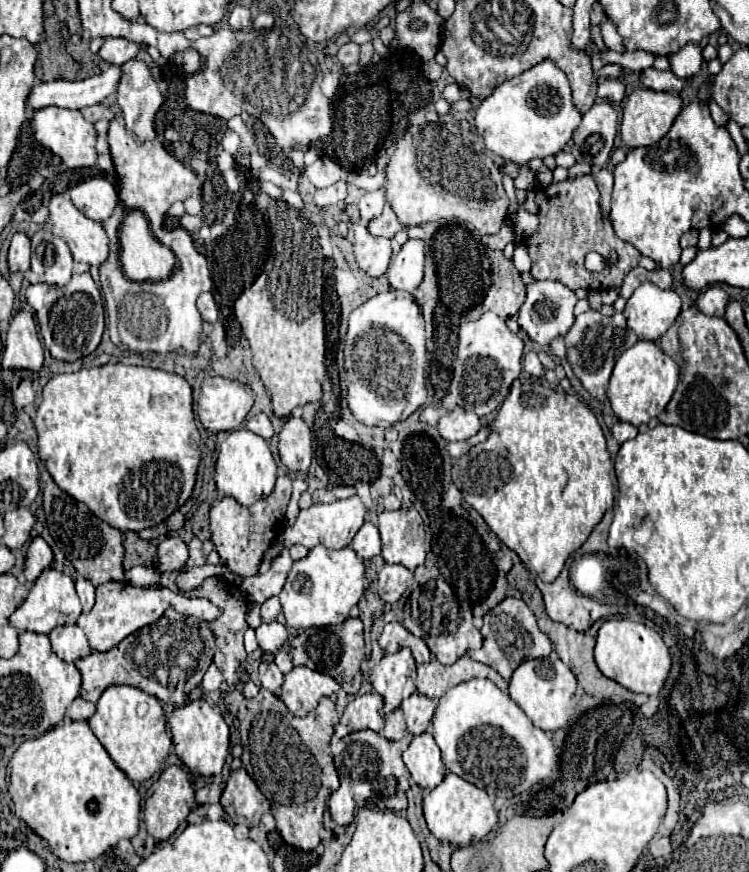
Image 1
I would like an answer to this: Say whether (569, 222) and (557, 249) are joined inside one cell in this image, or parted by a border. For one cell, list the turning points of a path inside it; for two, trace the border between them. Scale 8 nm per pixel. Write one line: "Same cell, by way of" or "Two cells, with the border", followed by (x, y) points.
Same cell, by way of (563, 235), (557, 245)

